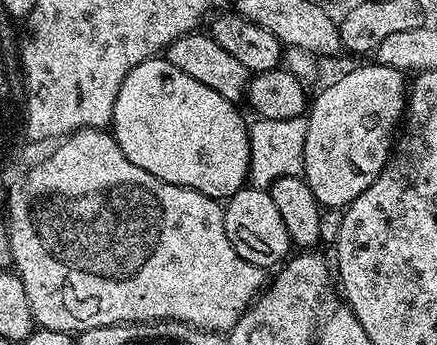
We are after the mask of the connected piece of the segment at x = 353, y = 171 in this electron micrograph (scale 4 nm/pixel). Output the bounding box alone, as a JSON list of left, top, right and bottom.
[304,62,408,209]

